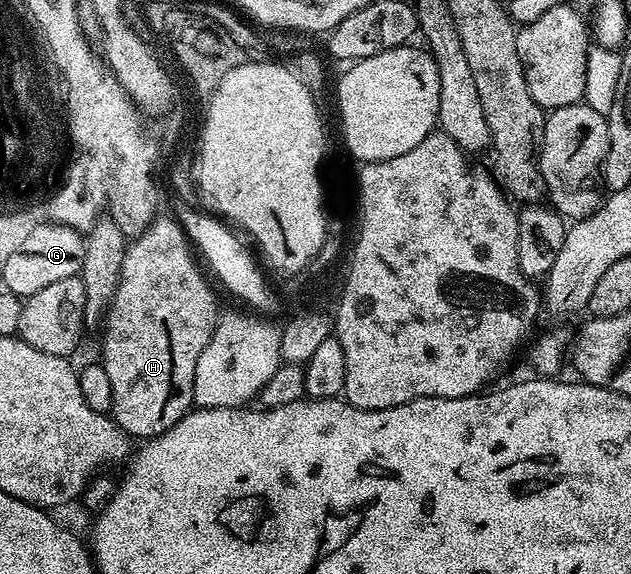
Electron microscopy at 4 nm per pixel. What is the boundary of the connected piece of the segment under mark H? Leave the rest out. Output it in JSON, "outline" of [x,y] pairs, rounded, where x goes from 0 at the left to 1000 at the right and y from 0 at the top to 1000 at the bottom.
{"outline":[[[247,382],[233,402],[203,423],[197,462],[192,463],[190,495],[166,545],[170,587],[163,592],[160,632],[177,674],[173,718],[190,749],[208,763],[254,760],[304,716],[312,624],[319,624],[319,610],[331,603],[350,556],[341,509],[309,462],[312,446],[298,411],[281,382],[258,382]]]}

